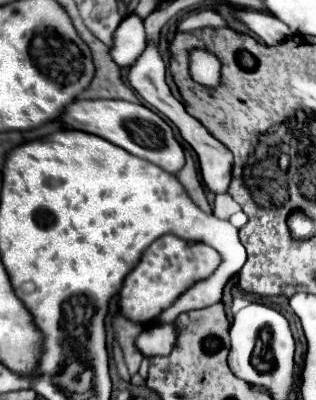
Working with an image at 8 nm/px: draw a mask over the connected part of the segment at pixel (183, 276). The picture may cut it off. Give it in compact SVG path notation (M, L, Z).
M164 235L156 239L142 255L140 263L126 275L122 289L118 293L120 313L140 325L156 323L156 319L172 307L172 303L188 289L192 283L206 279L222 263L220 253L206 243L188 243L176 235Z

